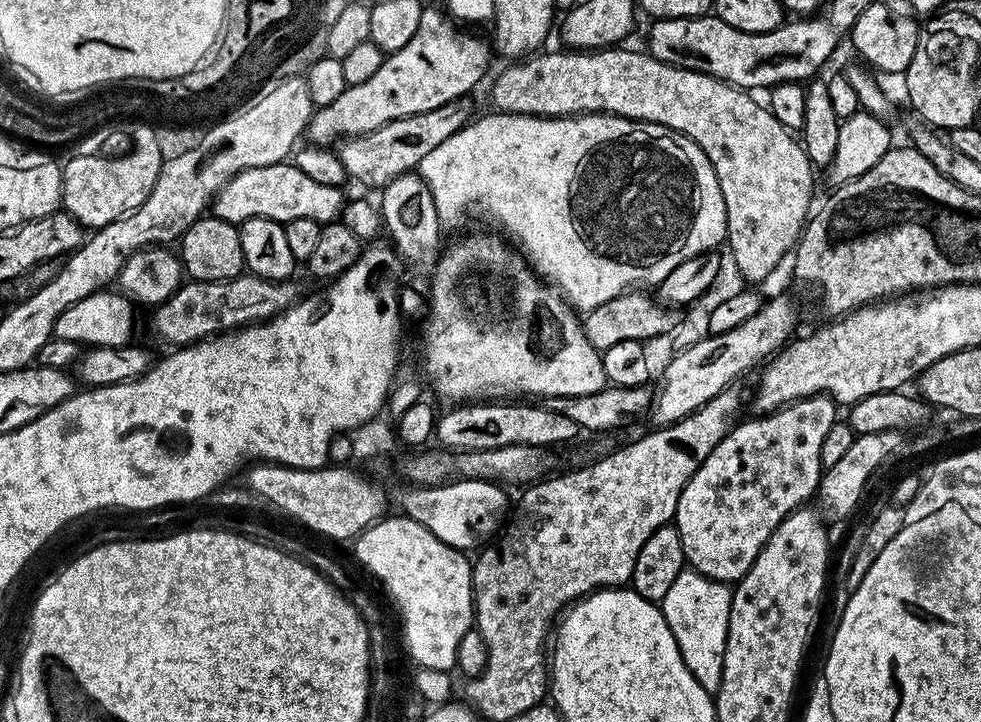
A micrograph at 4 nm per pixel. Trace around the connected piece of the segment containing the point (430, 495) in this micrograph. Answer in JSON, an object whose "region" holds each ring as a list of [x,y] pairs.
{"region":[[[463,478],[431,486],[408,486],[400,496],[399,511],[414,522],[426,526],[426,530],[430,530],[434,538],[446,542],[446,546],[461,550],[479,549],[487,545],[509,519],[510,500],[508,504],[508,496],[500,488],[503,487],[491,480]]]}

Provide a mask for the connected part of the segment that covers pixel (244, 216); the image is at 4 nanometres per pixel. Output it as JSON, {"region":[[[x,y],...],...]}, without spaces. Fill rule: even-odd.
{"region":[[[285,162],[242,170],[226,182],[210,208],[218,218],[237,226],[250,218],[270,218],[283,225],[294,218],[314,218],[314,222],[323,226],[339,221],[345,211],[346,196],[340,191],[337,185],[314,182],[314,178],[297,168],[295,163]]]}

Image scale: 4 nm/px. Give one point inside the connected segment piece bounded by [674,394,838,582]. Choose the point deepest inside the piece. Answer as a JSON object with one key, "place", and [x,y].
{"place":[763,470]}

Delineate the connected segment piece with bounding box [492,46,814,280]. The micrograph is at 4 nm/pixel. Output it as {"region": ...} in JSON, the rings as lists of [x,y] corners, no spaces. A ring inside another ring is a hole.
{"region":[[[627,46],[603,47],[599,50],[563,50],[564,52],[544,52],[529,55],[527,58],[521,59],[519,62],[512,62],[508,69],[501,74],[496,80],[496,85],[492,88],[492,104],[497,113],[511,114],[513,116],[578,116],[581,114],[607,114],[610,116],[621,116],[627,120],[641,120],[642,122],[650,122],[651,124],[661,124],[670,130],[674,130],[678,134],[688,136],[699,148],[704,151],[706,158],[712,164],[714,174],[720,183],[722,190],[722,198],[726,202],[726,222],[728,223],[728,235],[726,237],[727,247],[732,247],[732,260],[736,263],[736,268],[748,280],[764,280],[776,267],[780,264],[780,259],[784,255],[791,253],[795,249],[800,234],[804,230],[804,225],[810,219],[810,213],[813,211],[812,204],[812,172],[814,173],[813,164],[808,161],[808,156],[804,153],[801,141],[796,140],[789,129],[782,126],[782,122],[778,122],[778,118],[774,118],[772,109],[760,104],[755,100],[751,91],[735,88],[733,84],[726,84],[724,81],[714,78],[710,74],[702,74],[694,70],[686,70],[679,68],[673,64],[662,62],[658,58],[654,58],[647,51],[631,52]]]}

